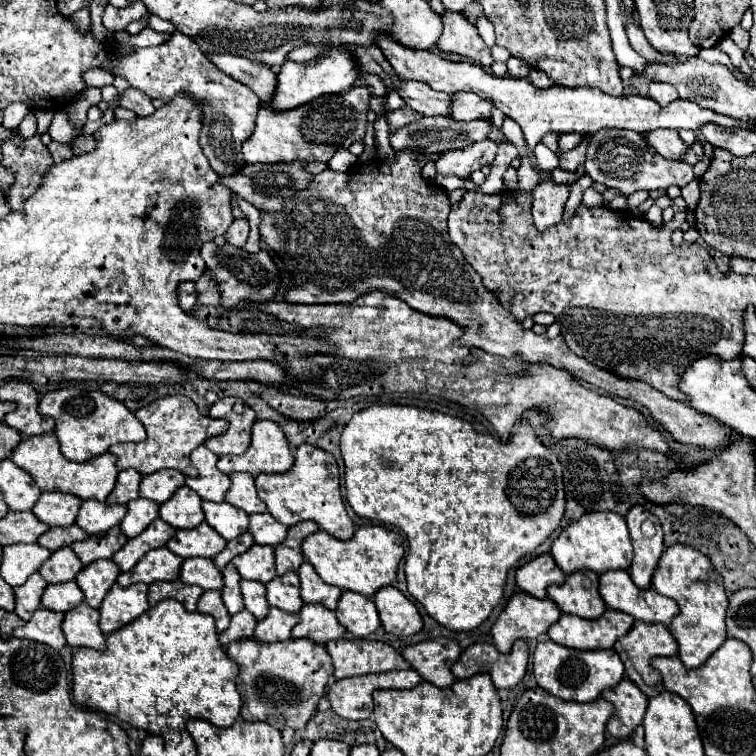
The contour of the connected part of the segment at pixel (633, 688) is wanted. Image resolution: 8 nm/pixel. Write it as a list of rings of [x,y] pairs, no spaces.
[[[623,677],[615,687],[601,693],[603,699],[611,701],[615,707],[613,717],[607,721],[607,731],[615,739],[627,739],[635,731],[635,727],[643,721],[647,709],[647,697],[639,691],[639,687]]]

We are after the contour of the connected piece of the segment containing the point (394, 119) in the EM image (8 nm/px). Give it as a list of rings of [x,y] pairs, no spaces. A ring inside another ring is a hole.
[[[411,107],[405,109],[397,109],[385,112],[385,119],[389,123],[389,135],[393,135],[397,129],[401,129],[403,125],[409,125],[415,117],[419,117]]]

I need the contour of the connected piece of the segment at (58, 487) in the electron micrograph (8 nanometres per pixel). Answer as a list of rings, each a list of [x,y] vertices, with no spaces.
[[[45,433],[45,435],[35,435],[35,437],[25,437],[13,451],[11,459],[25,469],[35,483],[43,489],[43,491],[63,491],[63,493],[73,493],[81,499],[97,499],[97,501],[105,501],[109,497],[109,493],[115,487],[115,479],[117,479],[117,457],[113,453],[103,453],[99,457],[93,457],[85,463],[75,463],[63,457],[61,449],[59,449],[59,441],[55,433]]]

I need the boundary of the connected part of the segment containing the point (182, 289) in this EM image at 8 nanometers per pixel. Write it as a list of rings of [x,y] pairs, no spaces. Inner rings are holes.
[[[183,281],[177,287],[177,299],[179,299],[179,307],[189,313],[195,303],[197,303],[197,293],[195,293],[195,283],[193,281]]]

